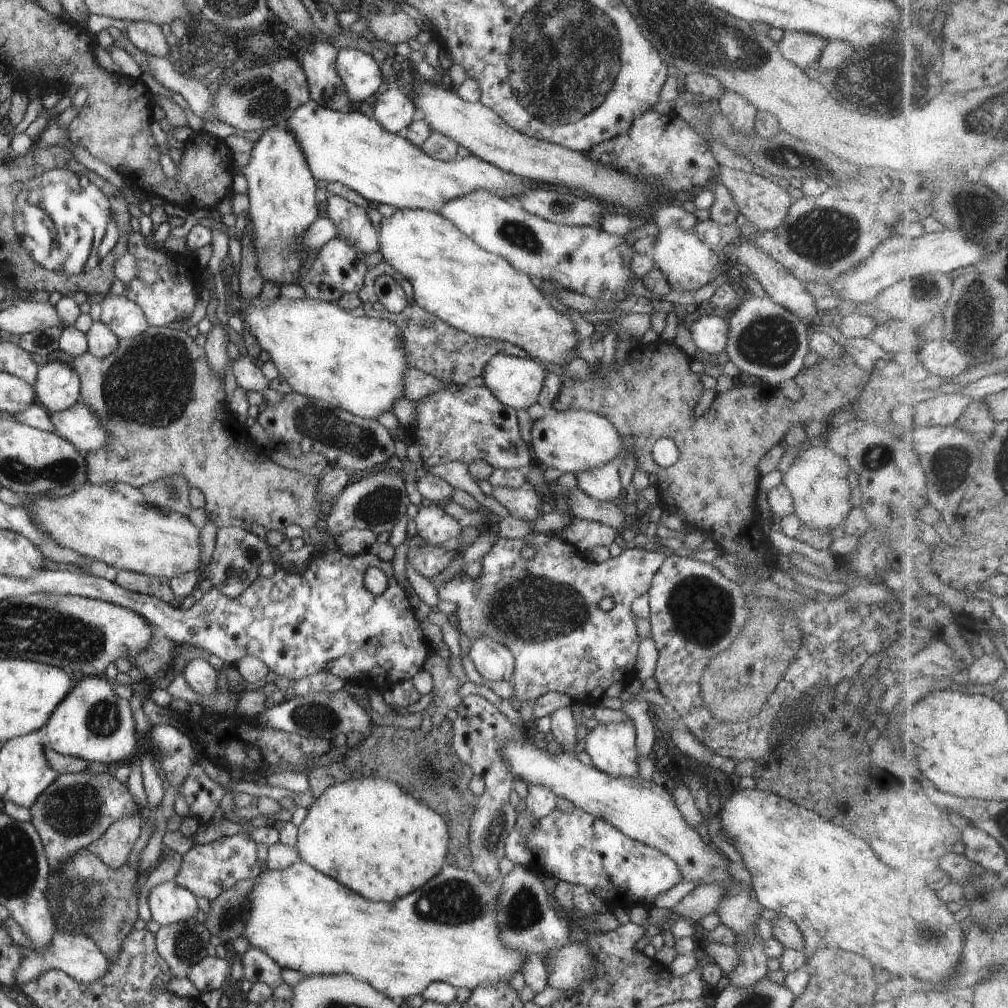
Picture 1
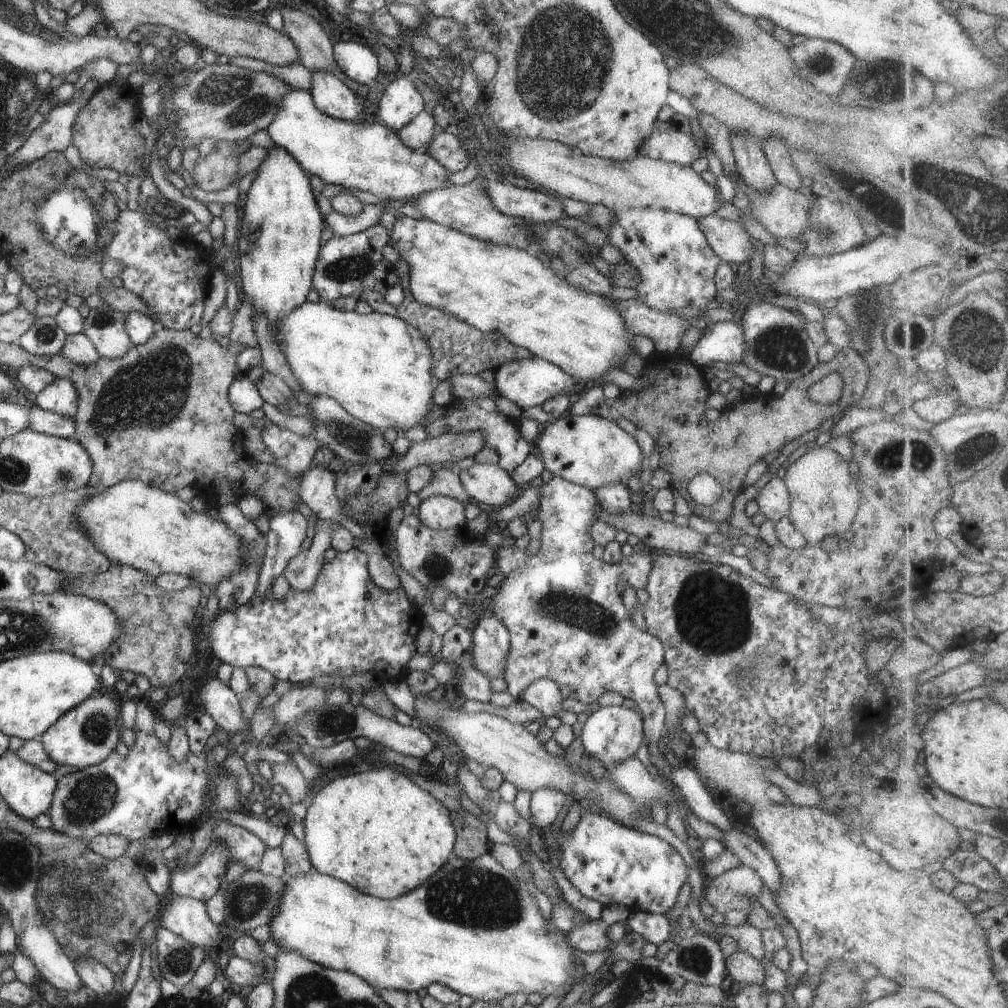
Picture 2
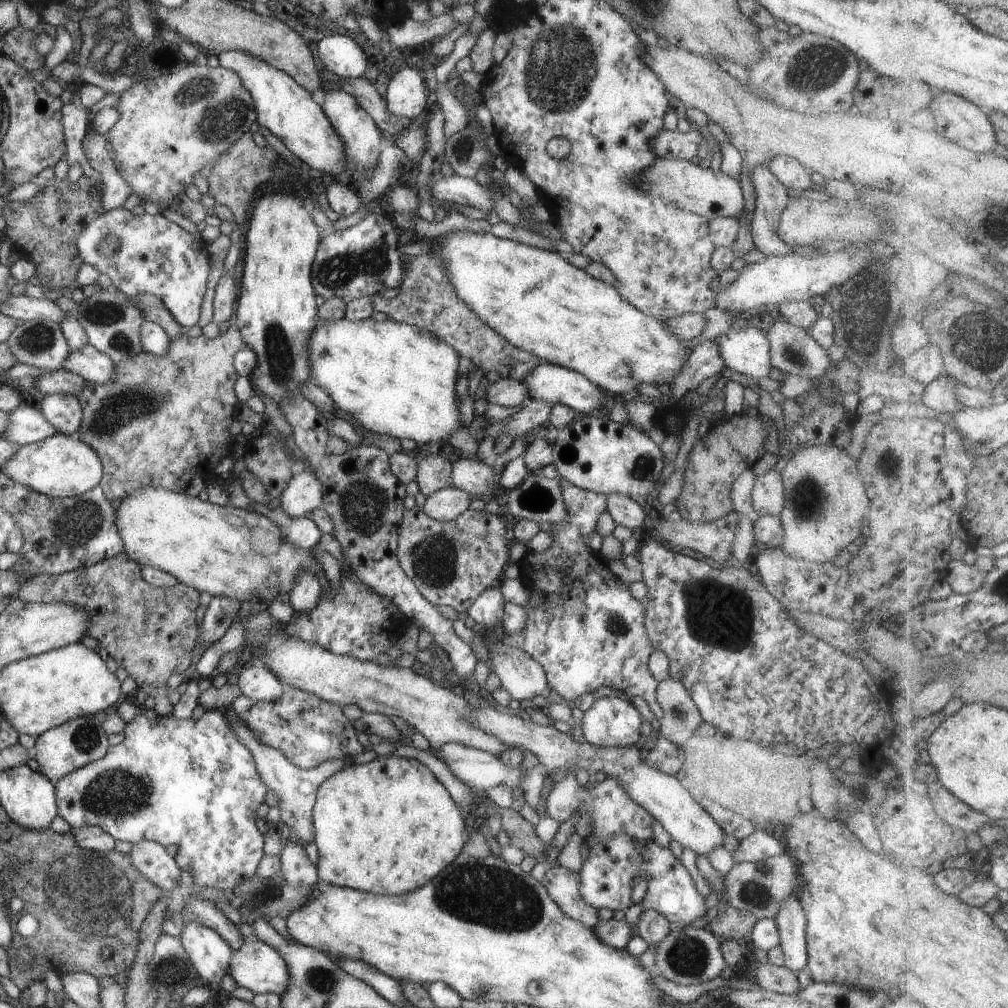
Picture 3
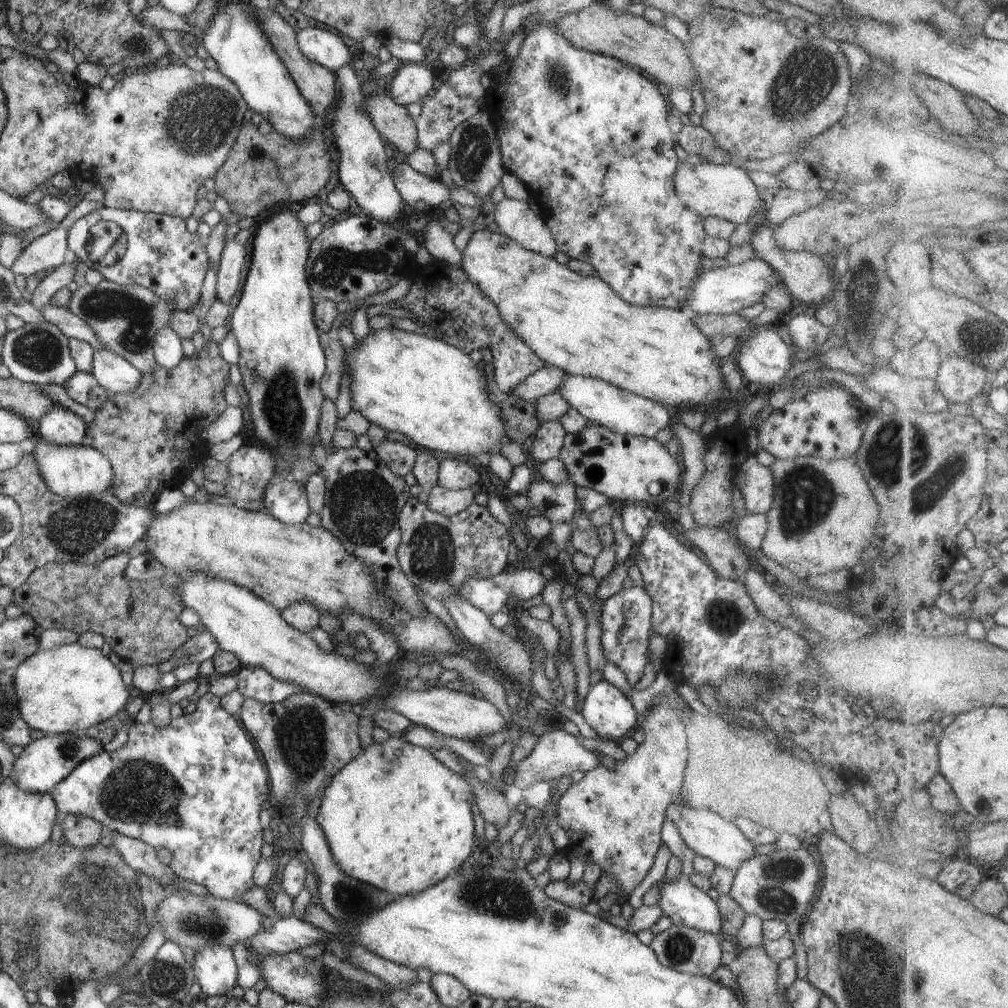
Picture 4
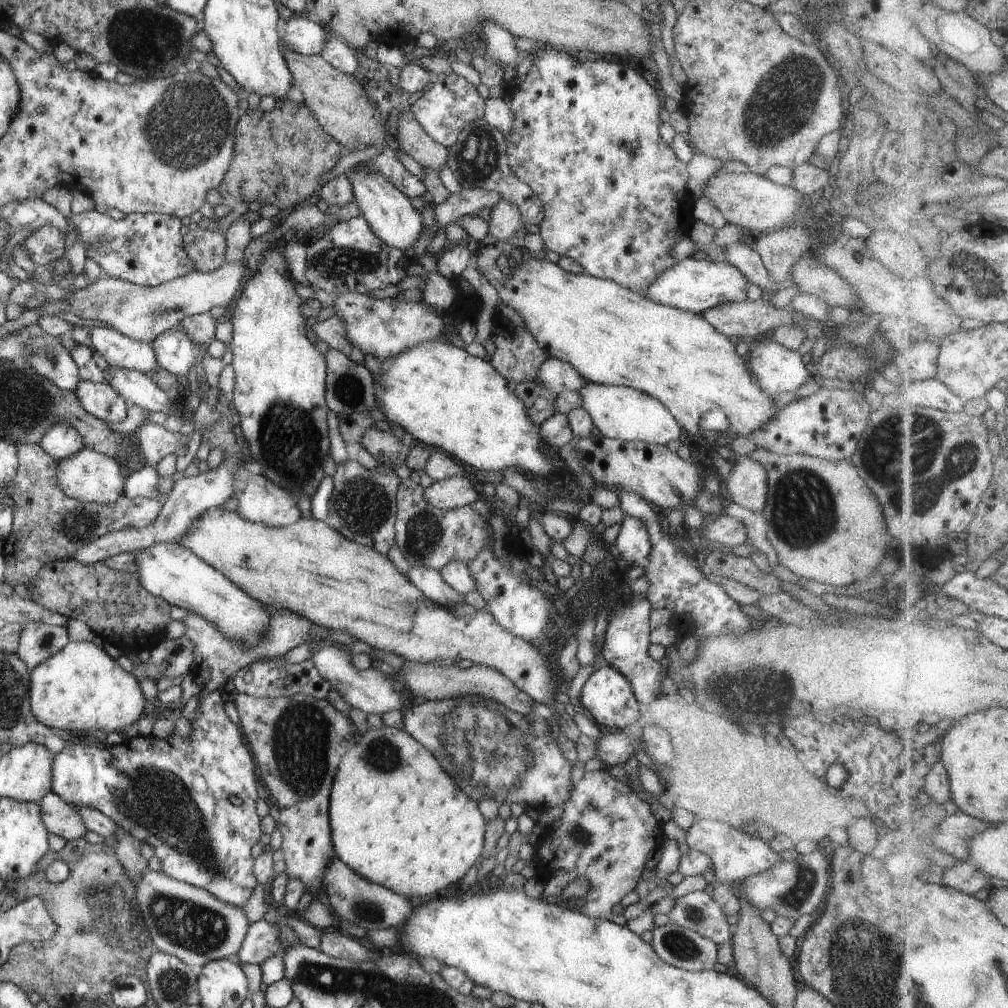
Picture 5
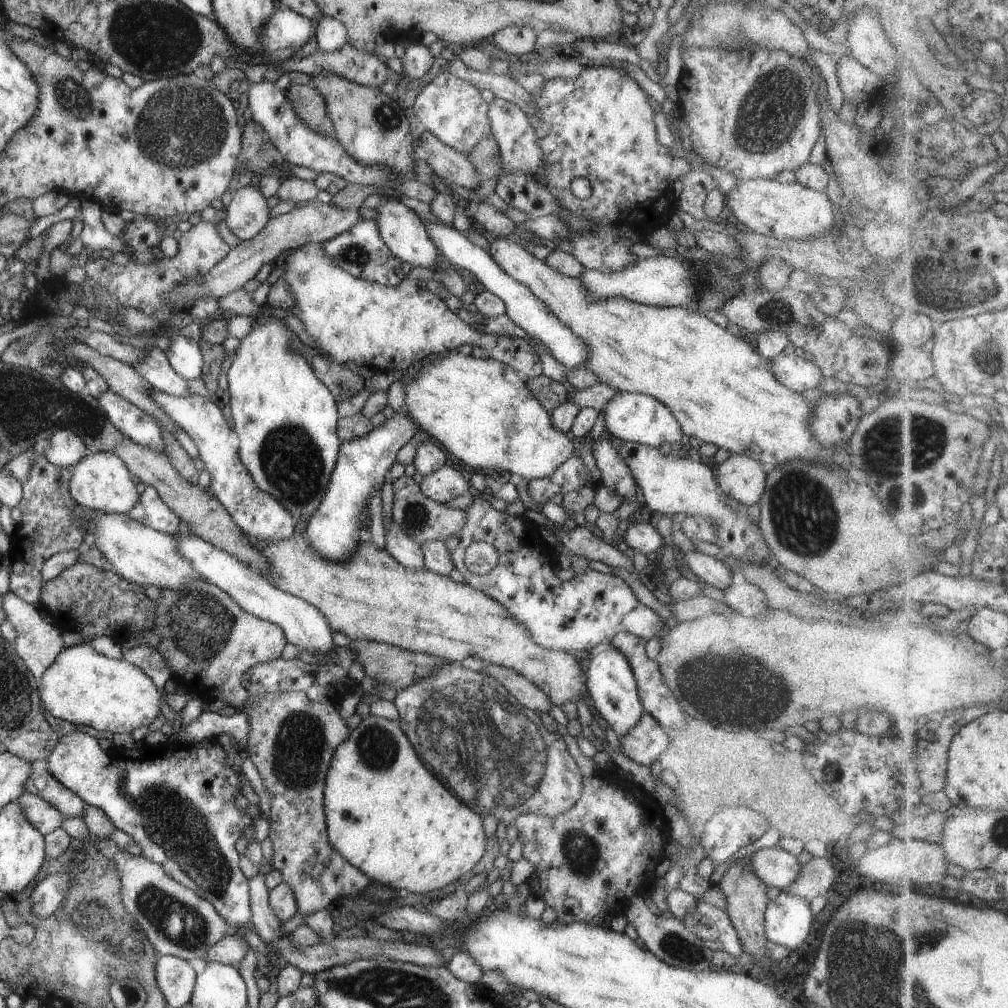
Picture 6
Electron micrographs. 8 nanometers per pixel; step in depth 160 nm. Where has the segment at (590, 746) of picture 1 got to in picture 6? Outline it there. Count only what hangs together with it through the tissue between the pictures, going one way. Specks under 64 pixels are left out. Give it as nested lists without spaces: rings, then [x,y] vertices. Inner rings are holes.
[[[604,643],[597,650],[589,653],[589,664],[585,674],[585,693],[593,702],[597,714],[607,722],[609,728],[612,728],[618,737],[626,735],[645,712],[638,697],[636,680],[628,660],[618,650]]]

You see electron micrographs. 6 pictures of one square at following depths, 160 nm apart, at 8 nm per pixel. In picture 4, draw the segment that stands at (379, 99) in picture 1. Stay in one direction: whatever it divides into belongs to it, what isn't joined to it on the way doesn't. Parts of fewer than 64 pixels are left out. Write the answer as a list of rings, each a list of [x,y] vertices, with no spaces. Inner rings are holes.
[[[405,63],[393,72],[388,79],[387,86],[387,94],[394,102],[403,106],[411,104],[411,102],[421,103],[433,86],[433,74],[431,74],[429,66],[425,63]]]

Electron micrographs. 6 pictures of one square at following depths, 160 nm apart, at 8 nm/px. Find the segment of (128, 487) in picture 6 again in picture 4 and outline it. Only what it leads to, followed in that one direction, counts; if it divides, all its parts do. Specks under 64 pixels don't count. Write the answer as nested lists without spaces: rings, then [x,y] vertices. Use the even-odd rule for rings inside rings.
[[[36,438],[31,446],[36,469],[53,494],[75,498],[106,490],[112,477],[112,468],[110,462],[94,448],[85,445],[54,445],[41,438]]]

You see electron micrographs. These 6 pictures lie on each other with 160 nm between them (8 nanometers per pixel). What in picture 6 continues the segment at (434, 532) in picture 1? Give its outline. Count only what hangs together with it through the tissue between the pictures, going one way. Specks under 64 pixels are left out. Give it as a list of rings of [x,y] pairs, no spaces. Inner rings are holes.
[[[440,466],[436,471],[422,476],[419,482],[419,490],[423,496],[445,505],[449,500],[457,498],[467,491],[468,481],[461,475],[461,472],[451,466]]]

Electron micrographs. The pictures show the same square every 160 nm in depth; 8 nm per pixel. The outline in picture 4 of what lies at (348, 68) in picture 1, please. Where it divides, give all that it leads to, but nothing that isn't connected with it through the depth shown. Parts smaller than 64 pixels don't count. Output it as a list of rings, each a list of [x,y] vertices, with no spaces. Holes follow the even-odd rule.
[[[314,27],[301,28],[295,32],[295,42],[310,62],[321,64],[329,70],[335,71],[350,64],[352,55],[335,32]]]

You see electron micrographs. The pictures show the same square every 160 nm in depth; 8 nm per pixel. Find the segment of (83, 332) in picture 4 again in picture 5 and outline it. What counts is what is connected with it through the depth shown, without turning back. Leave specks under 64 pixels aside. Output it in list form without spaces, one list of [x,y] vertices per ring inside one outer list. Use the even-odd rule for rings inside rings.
[[[85,327],[91,339],[91,348],[101,355],[109,368],[137,370],[141,374],[159,370],[153,346],[143,340],[132,340],[111,328]]]

